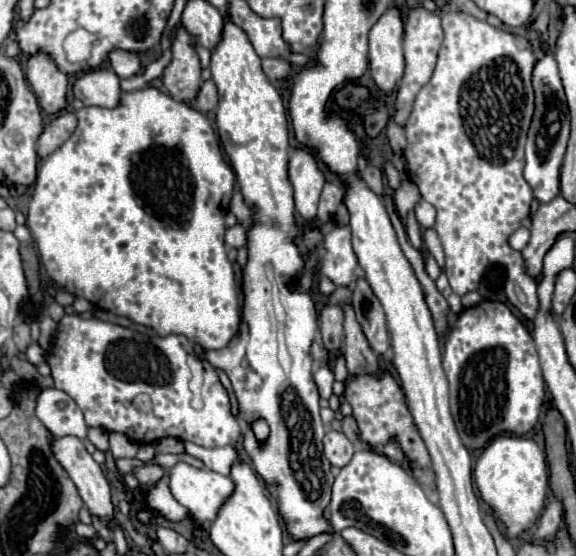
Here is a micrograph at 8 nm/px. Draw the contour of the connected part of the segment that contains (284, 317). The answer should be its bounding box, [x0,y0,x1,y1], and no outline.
[202,17,334,539]

